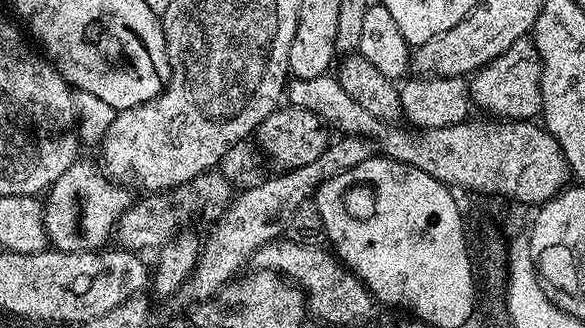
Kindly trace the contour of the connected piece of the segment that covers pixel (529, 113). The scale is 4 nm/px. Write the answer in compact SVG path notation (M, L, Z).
M528 37L506 47L498 59L482 66L470 77L470 101L496 119L531 121L544 112L542 101L542 59L538 47Z

